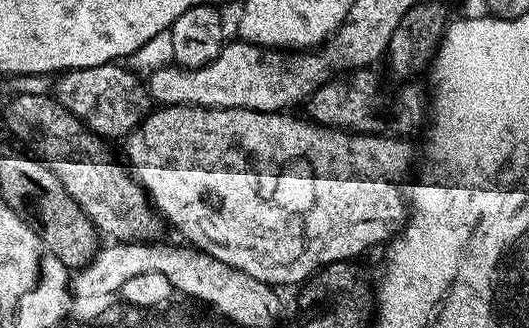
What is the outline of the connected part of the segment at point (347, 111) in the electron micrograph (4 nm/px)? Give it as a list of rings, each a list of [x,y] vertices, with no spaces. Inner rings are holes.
[[[356,68],[345,73],[348,74],[345,78],[333,77],[325,82],[306,100],[307,117],[318,126],[358,134],[391,132],[396,136],[408,136],[415,126],[423,127],[426,122],[426,90],[424,94],[422,87],[404,84],[401,90],[387,94],[380,87],[380,78],[374,71],[372,68]]]

